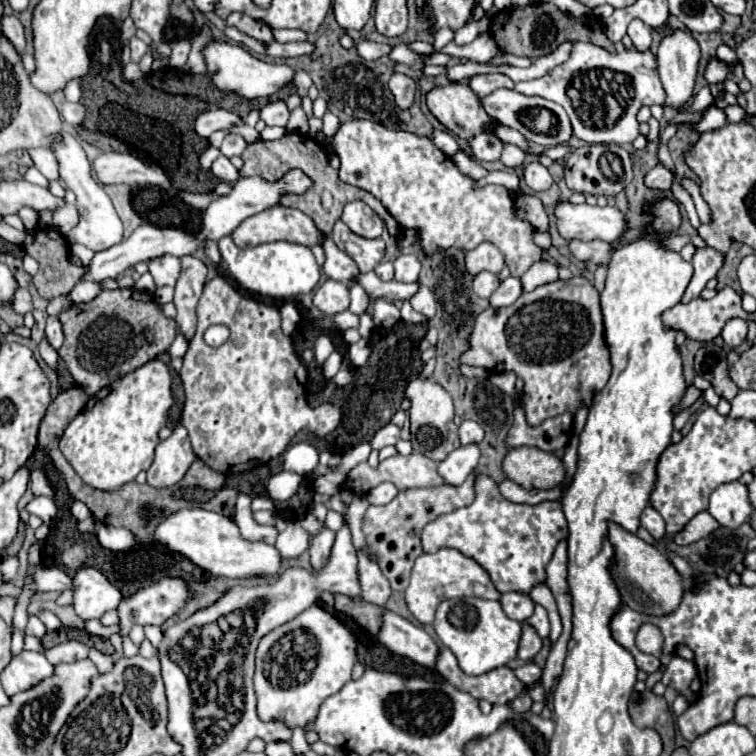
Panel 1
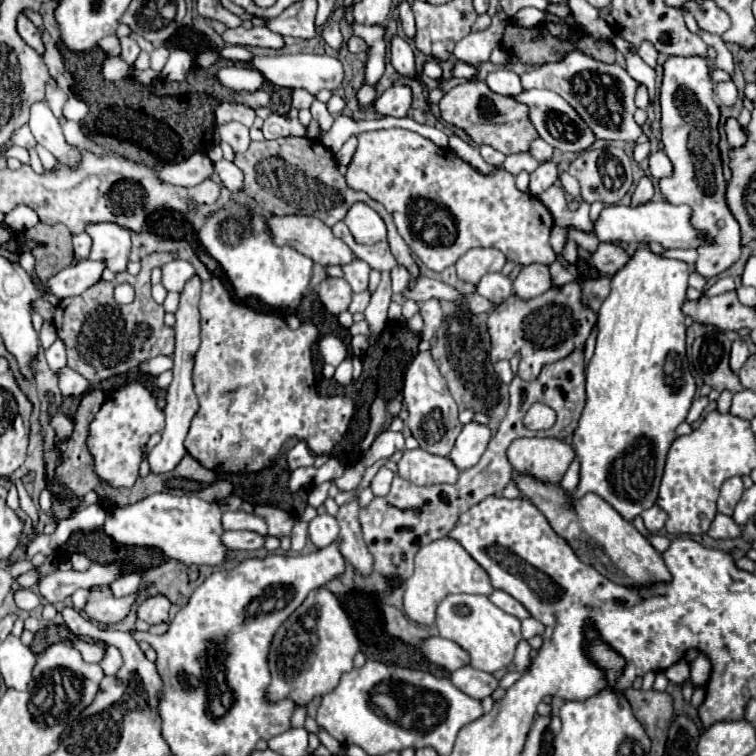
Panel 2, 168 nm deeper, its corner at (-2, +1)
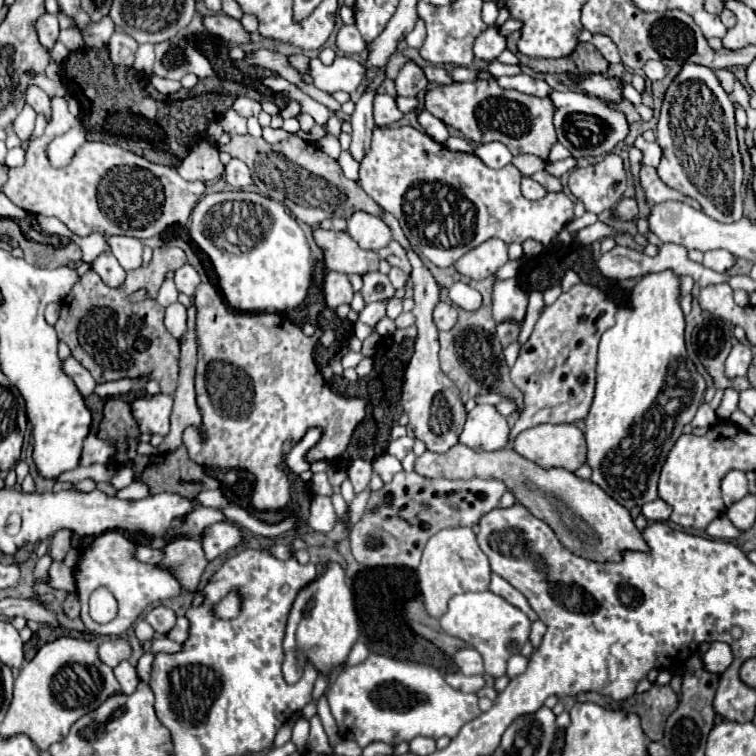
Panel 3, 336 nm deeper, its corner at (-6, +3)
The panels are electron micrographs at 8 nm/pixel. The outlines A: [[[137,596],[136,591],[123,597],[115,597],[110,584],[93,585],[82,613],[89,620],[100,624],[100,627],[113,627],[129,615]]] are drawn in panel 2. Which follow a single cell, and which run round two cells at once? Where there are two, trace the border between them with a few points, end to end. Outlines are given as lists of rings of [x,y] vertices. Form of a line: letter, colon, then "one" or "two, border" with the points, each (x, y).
A: one

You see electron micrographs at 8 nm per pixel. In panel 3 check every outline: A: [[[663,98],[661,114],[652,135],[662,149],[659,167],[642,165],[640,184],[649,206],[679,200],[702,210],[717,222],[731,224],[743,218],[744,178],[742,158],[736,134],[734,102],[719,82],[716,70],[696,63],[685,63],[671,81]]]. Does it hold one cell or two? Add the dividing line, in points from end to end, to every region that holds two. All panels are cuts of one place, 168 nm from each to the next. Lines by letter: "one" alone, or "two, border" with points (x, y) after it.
A: two, border (656, 168), (658, 176), (668, 186), (692, 198), (701, 209)

